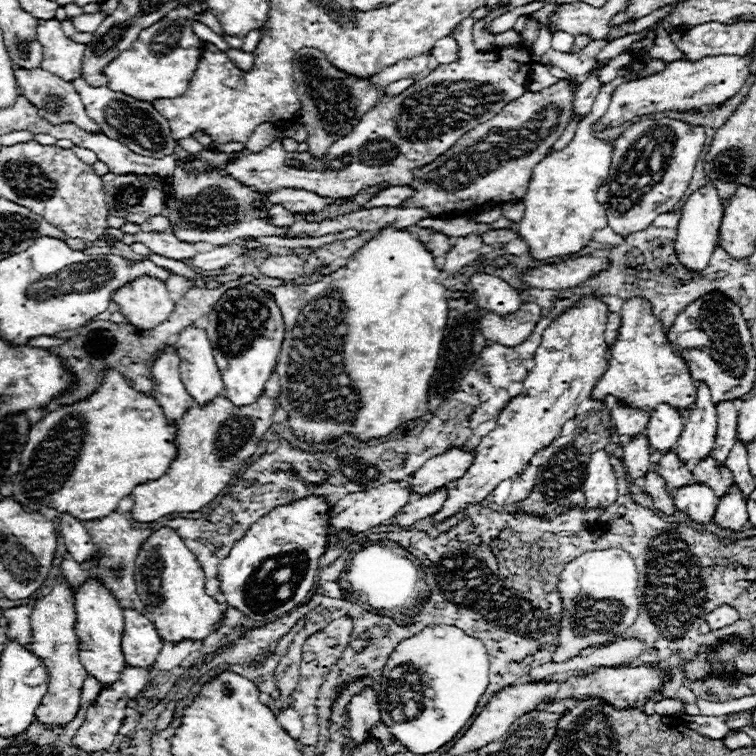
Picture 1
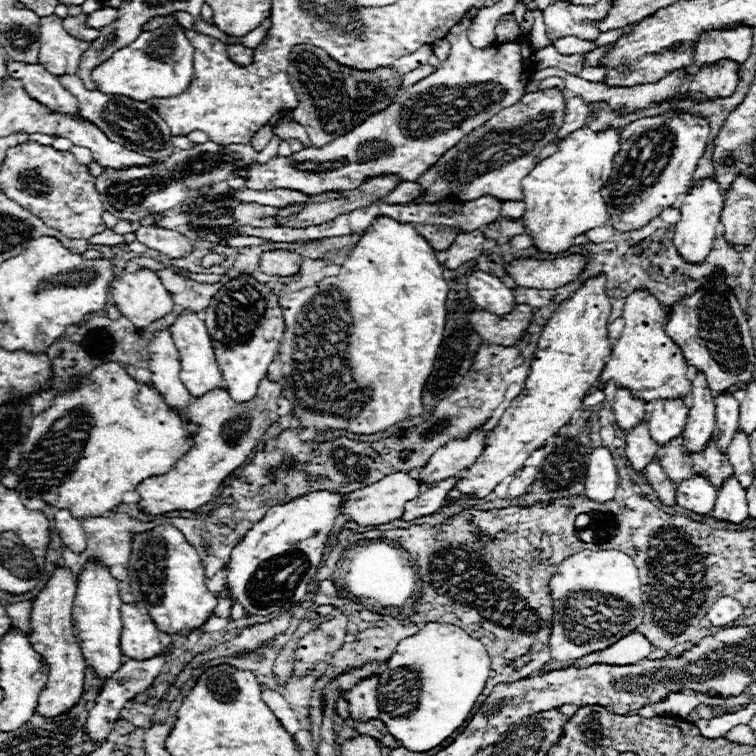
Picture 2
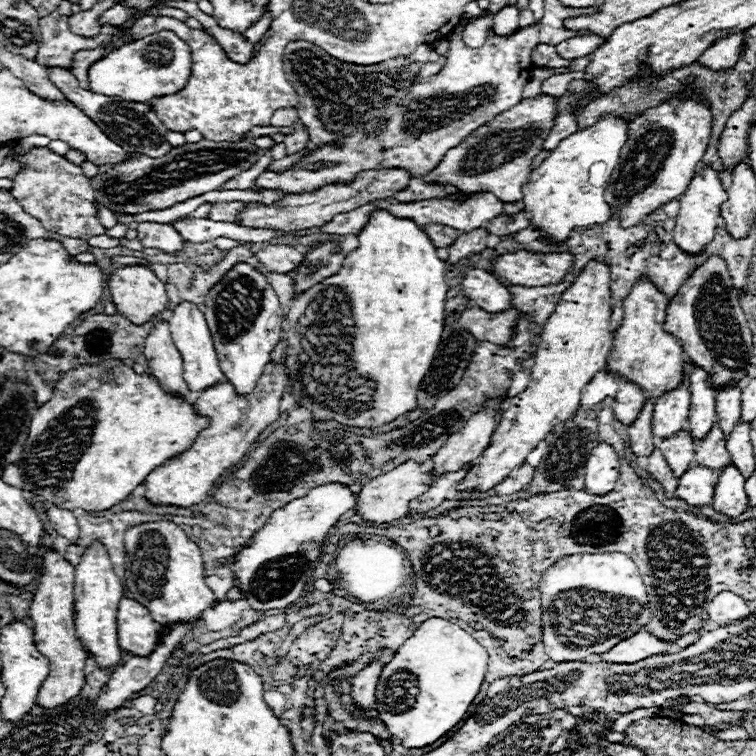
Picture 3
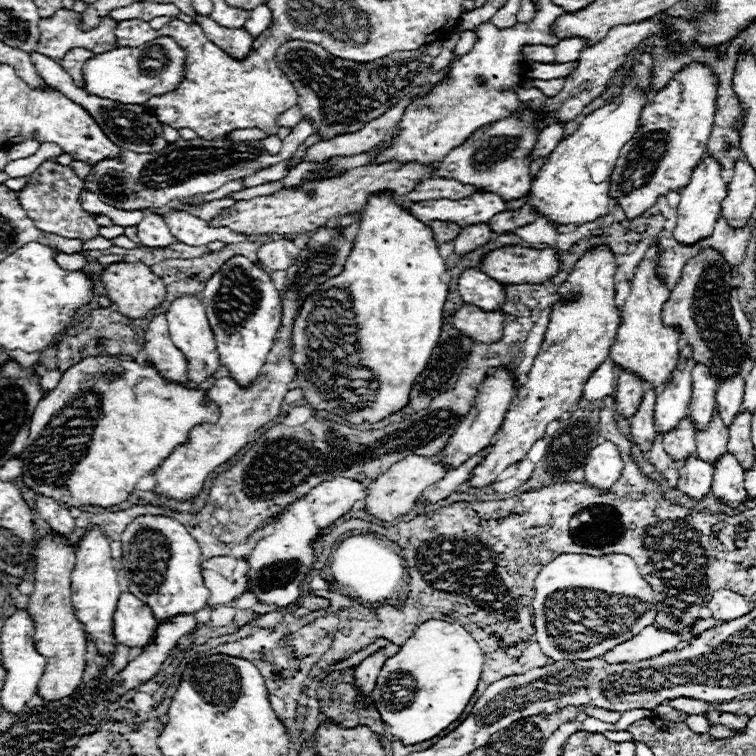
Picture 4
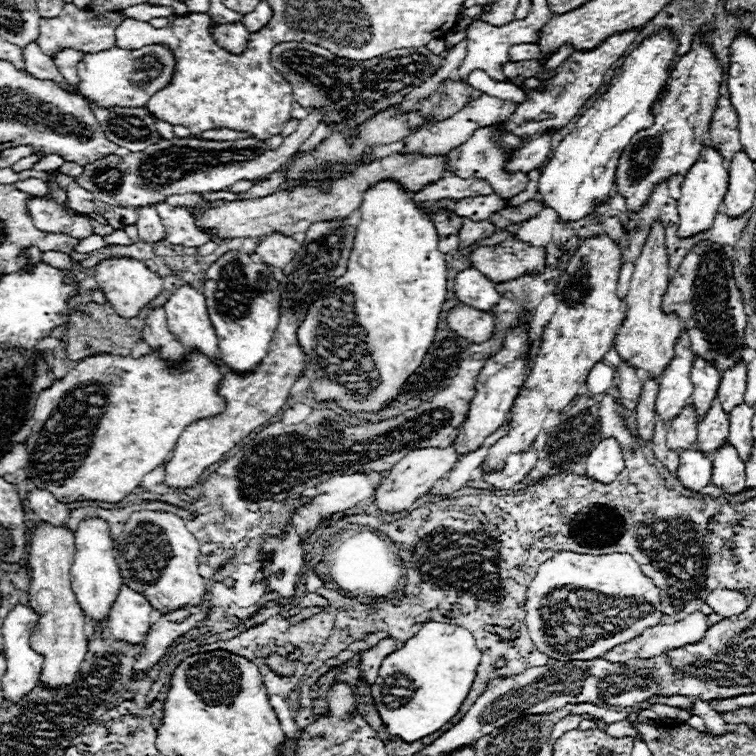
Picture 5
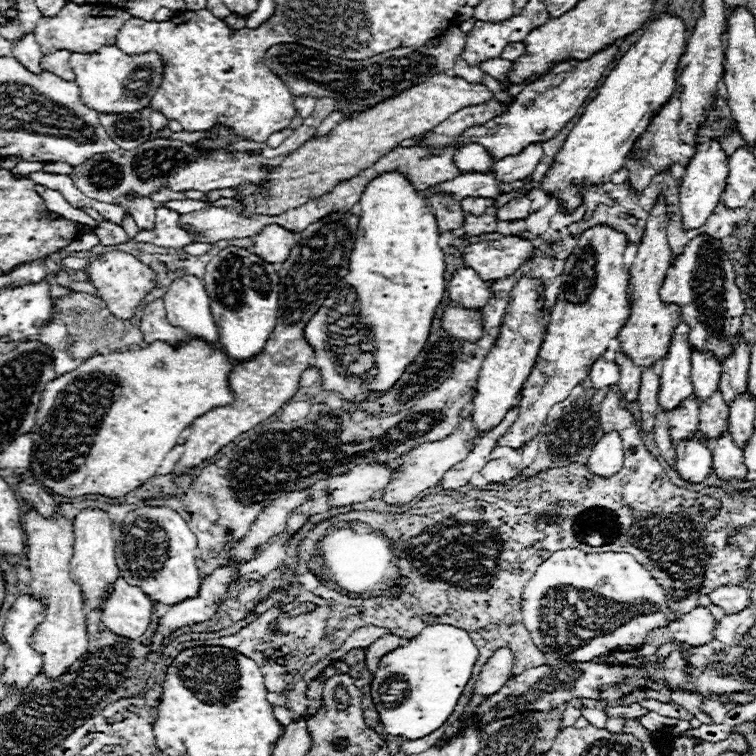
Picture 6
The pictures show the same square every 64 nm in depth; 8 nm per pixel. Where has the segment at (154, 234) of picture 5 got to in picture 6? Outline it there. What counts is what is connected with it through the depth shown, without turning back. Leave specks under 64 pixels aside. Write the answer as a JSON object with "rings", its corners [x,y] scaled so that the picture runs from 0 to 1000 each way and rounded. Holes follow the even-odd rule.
{"rings":[[[180,262],[180,265],[167,267],[164,272],[172,278],[180,299],[183,299],[185,304],[188,304],[188,302],[206,302],[206,296],[204,296],[204,294],[206,294],[206,286],[204,286],[206,270],[204,270],[201,265]]]}

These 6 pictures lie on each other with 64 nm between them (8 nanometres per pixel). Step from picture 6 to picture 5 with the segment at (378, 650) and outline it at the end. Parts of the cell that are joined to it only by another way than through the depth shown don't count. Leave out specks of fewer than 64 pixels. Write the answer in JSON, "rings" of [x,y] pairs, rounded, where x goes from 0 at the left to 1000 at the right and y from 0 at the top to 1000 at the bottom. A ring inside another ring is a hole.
{"rings":[[[508,844],[508,847],[500,849],[492,860],[487,860],[487,862],[479,865],[476,892],[479,892],[479,897],[481,897],[481,902],[484,902],[487,907],[492,907],[492,905],[497,902],[497,894],[500,894],[500,886],[503,886],[505,873],[524,860],[524,852],[526,852],[526,849],[519,847],[519,844]]]}

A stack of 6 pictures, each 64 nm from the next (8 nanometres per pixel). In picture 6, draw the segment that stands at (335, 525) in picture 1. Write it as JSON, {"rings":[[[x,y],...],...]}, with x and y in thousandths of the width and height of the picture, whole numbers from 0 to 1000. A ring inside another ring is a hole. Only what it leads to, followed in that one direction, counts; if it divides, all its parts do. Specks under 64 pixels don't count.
{"rings":[[[619,553],[619,556],[608,558],[606,569],[598,571],[590,582],[566,585],[566,587],[548,593],[545,598],[532,603],[529,616],[519,624],[516,640],[505,648],[505,661],[511,667],[540,667],[540,664],[545,664],[545,659],[550,659],[556,651],[561,651],[563,646],[571,646],[587,630],[587,624],[593,624],[601,614],[614,608],[627,587],[630,587],[630,571],[624,569],[624,556]]]}

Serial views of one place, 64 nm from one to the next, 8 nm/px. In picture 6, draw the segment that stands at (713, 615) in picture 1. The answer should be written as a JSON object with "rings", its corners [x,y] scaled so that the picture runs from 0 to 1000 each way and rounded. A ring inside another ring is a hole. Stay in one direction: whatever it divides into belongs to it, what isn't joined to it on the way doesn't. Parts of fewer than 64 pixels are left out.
{"rings":[[[952,775],[944,783],[939,783],[942,799],[952,802],[960,812],[979,810],[992,799],[989,794],[989,780],[981,775]]]}

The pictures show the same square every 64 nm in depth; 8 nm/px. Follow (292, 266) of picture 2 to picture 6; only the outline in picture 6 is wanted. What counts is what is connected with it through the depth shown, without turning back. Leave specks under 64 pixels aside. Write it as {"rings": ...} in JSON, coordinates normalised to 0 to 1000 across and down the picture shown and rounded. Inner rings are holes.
{"rings":[[[360,296],[347,310],[336,312],[333,333],[339,339],[347,339],[347,344],[352,344],[357,349],[376,349],[376,344],[384,339],[384,328],[389,328],[389,323],[392,323],[390,310]]]}

